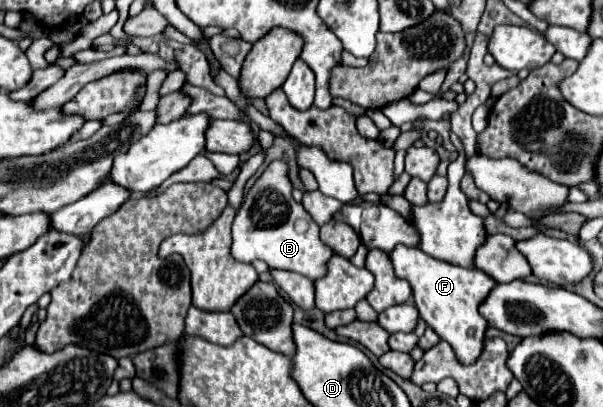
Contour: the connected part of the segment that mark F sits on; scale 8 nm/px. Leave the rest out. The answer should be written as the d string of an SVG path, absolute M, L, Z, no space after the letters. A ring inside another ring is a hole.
M403 244L389 252L389 260L395 268L395 274L411 284L415 306L427 326L431 326L441 336L441 340L449 342L455 348L459 362L473 364L483 350L483 338L487 328L487 320L479 314L479 304L487 298L497 282L477 268L451 266L447 262L439 262L427 256L419 248Z

